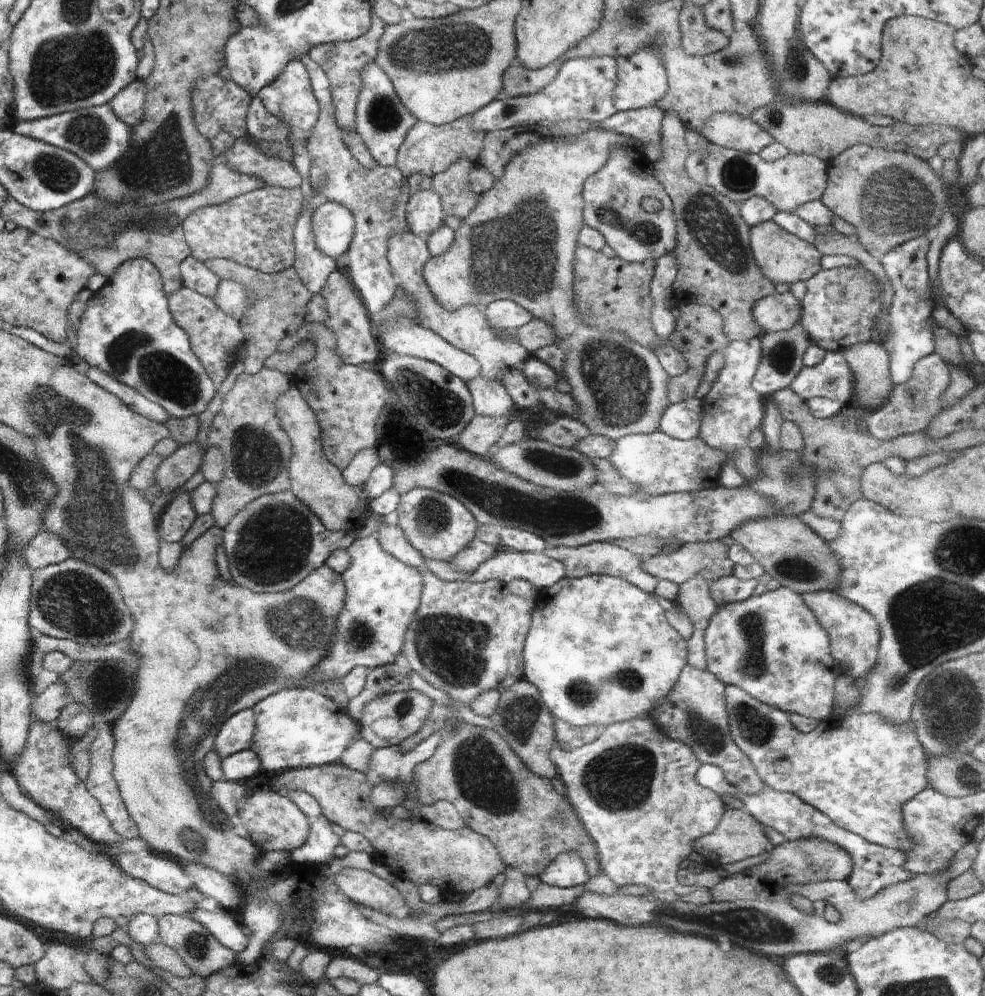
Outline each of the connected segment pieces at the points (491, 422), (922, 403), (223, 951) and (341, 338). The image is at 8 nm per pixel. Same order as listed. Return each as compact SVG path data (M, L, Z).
M475 415L457 436L456 444L479 457L487 458L490 448L500 438L511 417Z
M930 353L930 356L923 356L914 364L912 370L912 378L904 384L894 386L892 396L888 398L888 402L876 410L870 420L870 434L878 440L894 440L900 434L916 434L916 432L924 432L926 426L930 424L930 420L940 414L942 410L942 394L948 388L948 366L944 364L944 360L936 353Z
M168 915L158 918L159 940L167 947L174 949L181 961L189 968L192 975L205 979L213 972L226 968L236 960L236 953L216 940L212 933L201 923L190 916Z
M336 270L332 271L327 278L321 295L326 300L328 318L323 322L334 334L338 356L349 365L360 365L364 362L377 362L381 356L380 343L375 335L373 318L368 314L361 297L354 292L350 282L343 274Z

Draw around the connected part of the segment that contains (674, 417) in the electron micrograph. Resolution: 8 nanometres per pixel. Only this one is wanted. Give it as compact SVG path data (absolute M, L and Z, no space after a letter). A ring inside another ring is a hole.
M692 397L686 402L669 405L658 428L672 438L687 441L698 437L702 417L702 402Z

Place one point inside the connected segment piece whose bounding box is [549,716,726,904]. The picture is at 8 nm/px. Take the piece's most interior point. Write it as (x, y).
(643, 828)

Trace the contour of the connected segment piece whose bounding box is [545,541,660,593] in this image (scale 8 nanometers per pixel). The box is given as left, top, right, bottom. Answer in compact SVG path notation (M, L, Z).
M593 542L579 547L557 546L546 548L546 555L565 564L568 577L580 578L586 575L608 575L627 580L634 586L640 587L644 592L654 593L657 582L660 580L652 576L644 567L646 559L635 555L625 548L612 543Z

